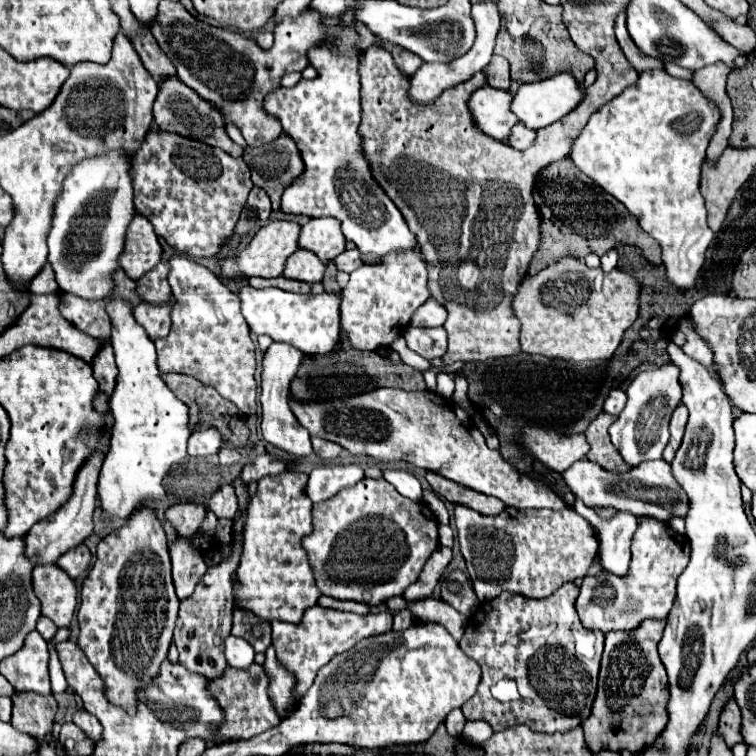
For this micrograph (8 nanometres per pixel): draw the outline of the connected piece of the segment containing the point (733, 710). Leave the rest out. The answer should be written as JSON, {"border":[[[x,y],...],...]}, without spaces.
{"border":[[[730,699],[728,705],[724,707],[722,715],[720,715],[720,727],[718,727],[722,739],[726,741],[726,745],[732,749],[734,745],[742,743],[742,735],[740,735],[740,711],[736,707],[736,701]]]}

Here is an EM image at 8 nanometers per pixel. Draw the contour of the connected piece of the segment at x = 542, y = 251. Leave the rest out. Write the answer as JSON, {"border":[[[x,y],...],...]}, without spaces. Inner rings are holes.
{"border":[[[564,157],[560,161],[550,163],[540,171],[536,177],[536,187],[534,193],[538,199],[534,199],[540,219],[542,219],[542,231],[540,231],[540,245],[538,251],[534,253],[528,275],[536,275],[540,269],[544,269],[548,263],[564,257],[564,255],[576,255],[576,257],[586,257],[588,253],[604,255],[616,243],[628,243],[628,245],[638,245],[644,253],[644,257],[660,265],[660,243],[652,239],[640,225],[636,225],[636,217],[628,213],[628,209],[602,191],[588,175],[584,175],[570,157]],[[544,191],[544,197],[540,193]]]}

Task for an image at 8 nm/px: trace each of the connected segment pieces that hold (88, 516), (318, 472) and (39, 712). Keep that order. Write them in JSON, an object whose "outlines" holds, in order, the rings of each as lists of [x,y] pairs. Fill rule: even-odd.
{"outlines":[[[[94,455],[78,473],[76,485],[74,485],[74,495],[70,501],[62,507],[62,511],[56,511],[48,519],[36,523],[28,535],[26,535],[26,553],[30,555],[34,565],[40,563],[56,563],[60,555],[64,555],[68,549],[78,547],[92,531],[94,531],[94,509],[96,509],[96,479],[100,471],[102,457]]],[[[360,465],[316,467],[308,479],[308,493],[312,493],[314,503],[320,503],[336,495],[342,487],[358,483],[360,477],[364,477],[364,469]]],[[[32,691],[14,693],[12,707],[12,725],[18,731],[38,737],[54,729],[54,715],[58,709],[54,695],[40,695]]]]}

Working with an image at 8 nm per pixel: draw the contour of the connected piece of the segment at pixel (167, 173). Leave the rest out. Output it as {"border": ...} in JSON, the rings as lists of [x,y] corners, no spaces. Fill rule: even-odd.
{"border":[[[150,131],[144,137],[140,149],[134,153],[132,177],[136,191],[134,195],[136,211],[154,225],[154,233],[162,237],[176,251],[180,249],[190,257],[204,257],[204,259],[218,255],[220,249],[228,243],[228,239],[234,235],[240,211],[248,199],[250,189],[254,187],[250,179],[250,169],[242,157],[234,159],[222,149],[164,131]]]}

